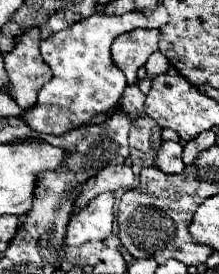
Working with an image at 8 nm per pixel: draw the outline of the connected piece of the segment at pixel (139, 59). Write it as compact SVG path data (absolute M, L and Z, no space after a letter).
M132 30L114 40L112 58L114 64L126 74L128 84L136 84L136 70L146 64L148 56L158 50L158 42L162 40L160 30Z

